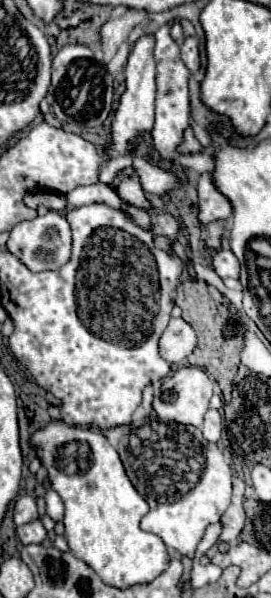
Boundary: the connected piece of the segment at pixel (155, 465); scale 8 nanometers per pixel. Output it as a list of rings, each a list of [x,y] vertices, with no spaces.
[[[148,416],[122,428],[118,454],[130,482],[150,506],[140,528],[160,536],[168,548],[194,558],[204,530],[218,522],[230,504],[232,470],[220,448],[208,442],[194,426],[162,422],[156,416]]]

